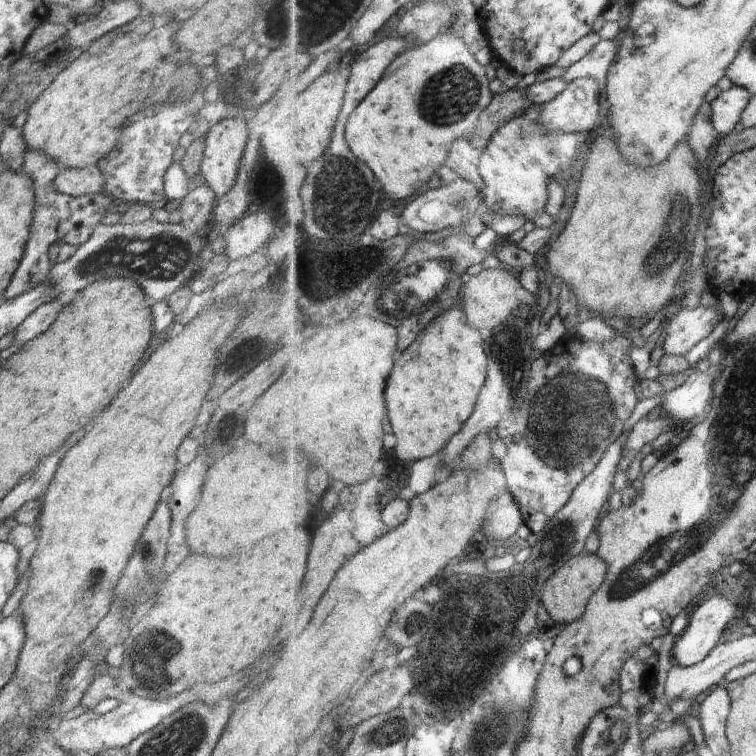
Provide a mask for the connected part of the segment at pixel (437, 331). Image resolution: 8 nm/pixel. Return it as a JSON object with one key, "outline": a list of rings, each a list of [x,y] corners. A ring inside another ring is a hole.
{"outline":[[[465,306],[455,307],[446,314],[438,316],[414,346],[404,352],[404,356],[396,362],[394,378],[390,378],[390,386],[386,388],[386,398],[390,402],[390,418],[394,424],[394,432],[398,436],[396,454],[400,460],[418,462],[426,456],[440,452],[456,432],[460,433],[462,426],[476,412],[478,396],[488,380],[488,354],[484,350],[484,338],[469,322]]]}

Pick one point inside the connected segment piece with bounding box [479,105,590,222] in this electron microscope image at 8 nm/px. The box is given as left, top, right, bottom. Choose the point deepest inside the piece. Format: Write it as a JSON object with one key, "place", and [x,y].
{"place":[518,165]}

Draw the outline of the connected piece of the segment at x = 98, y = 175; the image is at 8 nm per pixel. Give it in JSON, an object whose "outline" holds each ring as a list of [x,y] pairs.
{"outline":[[[96,165],[83,169],[59,170],[52,186],[56,192],[73,197],[84,196],[85,194],[106,194],[104,176]]]}

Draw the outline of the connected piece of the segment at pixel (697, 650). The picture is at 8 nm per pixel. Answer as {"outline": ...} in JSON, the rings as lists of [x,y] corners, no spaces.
{"outline":[[[710,592],[704,603],[695,611],[690,619],[688,630],[681,636],[674,646],[673,661],[682,666],[696,666],[704,662],[713,653],[713,650],[725,640],[728,629],[739,618],[737,603],[732,602],[729,593]]]}

